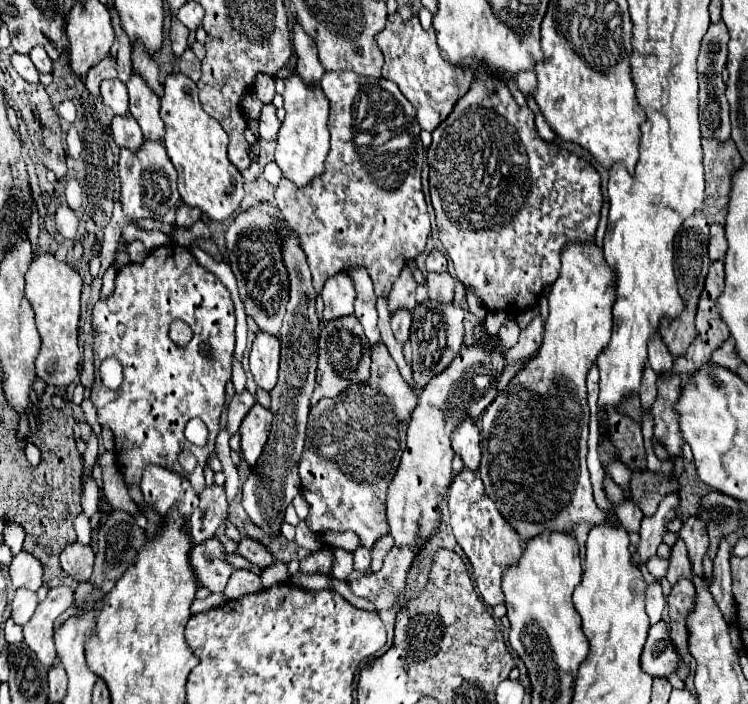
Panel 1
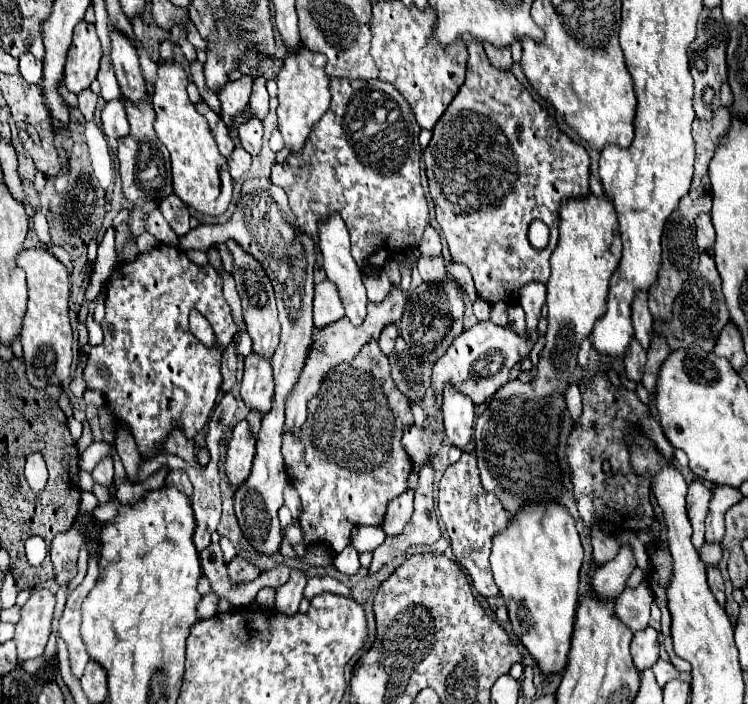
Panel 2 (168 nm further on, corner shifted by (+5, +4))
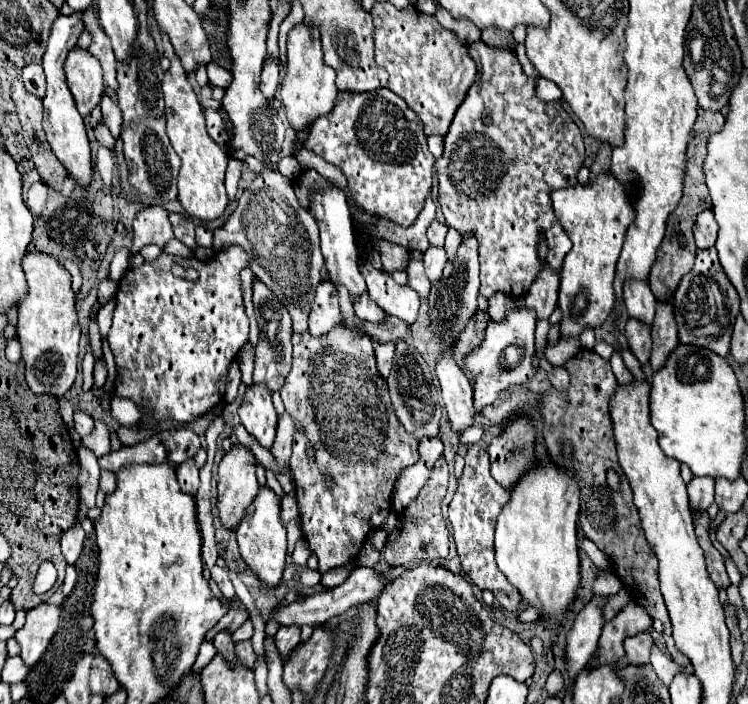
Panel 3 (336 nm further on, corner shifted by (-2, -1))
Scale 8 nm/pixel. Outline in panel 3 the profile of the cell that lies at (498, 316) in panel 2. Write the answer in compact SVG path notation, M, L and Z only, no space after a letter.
M494 294L492 298L488 298L488 304L490 304L488 314L490 314L490 318L492 318L494 322L502 322L502 320L508 316L508 312L516 308L514 300L508 298L506 294Z

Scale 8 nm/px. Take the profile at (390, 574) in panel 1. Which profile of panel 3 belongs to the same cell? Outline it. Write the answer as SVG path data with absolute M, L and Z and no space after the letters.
M440 458L434 464L432 474L426 486L420 490L418 498L410 502L410 506L398 516L398 526L388 534L388 540L384 546L384 560L390 566L404 566L408 560L410 562L424 560L424 558L438 560L448 556L448 530L440 512L440 504L446 496L446 490L448 490L448 464L444 458Z

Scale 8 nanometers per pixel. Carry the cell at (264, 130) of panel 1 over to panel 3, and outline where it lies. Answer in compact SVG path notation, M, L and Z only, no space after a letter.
M274 60L264 62L264 70L262 70L262 84L260 84L260 92L264 94L264 98L268 102L272 102L274 92L278 88L278 72L280 72L280 64Z

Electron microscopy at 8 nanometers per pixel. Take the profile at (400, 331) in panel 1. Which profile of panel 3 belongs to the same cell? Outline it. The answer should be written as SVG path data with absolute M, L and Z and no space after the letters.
M394 342L376 346L376 364L384 378L388 378L388 372L392 368L392 358L394 358Z

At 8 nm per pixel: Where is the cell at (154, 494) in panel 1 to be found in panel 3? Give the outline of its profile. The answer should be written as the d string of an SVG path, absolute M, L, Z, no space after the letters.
M194 460L182 462L182 464L176 468L176 474L178 474L178 482L180 482L182 492L194 496L196 490L198 490L198 468L196 468Z

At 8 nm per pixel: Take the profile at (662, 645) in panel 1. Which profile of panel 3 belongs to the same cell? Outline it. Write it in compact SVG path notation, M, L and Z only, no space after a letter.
M642 632L642 634L636 634L632 638L626 638L624 640L624 648L626 648L624 662L636 664L636 666L650 664L652 646L654 646L654 638L650 636L650 632Z

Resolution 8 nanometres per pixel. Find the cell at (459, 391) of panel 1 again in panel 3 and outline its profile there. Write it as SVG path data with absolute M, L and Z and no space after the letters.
M516 308L508 314L508 318L504 322L492 322L490 320L488 326L486 326L484 342L464 356L464 368L474 378L474 382L472 382L472 386L474 386L474 406L476 406L478 412L484 406L492 404L502 390L506 390L510 386L516 386L516 384L526 384L534 378L534 374L536 374L536 368L532 364L532 360L534 360L534 330L536 330L536 314L532 314L532 310L528 310L528 308Z

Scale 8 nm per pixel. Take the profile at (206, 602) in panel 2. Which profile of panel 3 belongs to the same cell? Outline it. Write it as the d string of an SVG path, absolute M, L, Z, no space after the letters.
M204 640L199 647L198 654L198 662L195 662L192 667L192 674L196 676L196 674L200 674L200 670L214 658L214 654L216 654L216 648L214 648L214 644L212 642L208 642L208 640Z

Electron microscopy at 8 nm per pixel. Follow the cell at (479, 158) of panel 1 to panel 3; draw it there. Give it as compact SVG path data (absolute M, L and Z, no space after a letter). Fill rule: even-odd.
M482 40L468 44L470 56L480 56L478 82L468 90L464 102L444 136L444 154L436 160L440 206L446 224L456 228L462 238L474 236L480 252L480 294L490 298L496 292L522 298L542 266L558 272L566 252L572 248L570 238L554 216L550 194L560 188L578 186L578 170L584 166L584 142L578 126L572 122L560 102L544 104L534 94L534 78L528 78L514 52L506 48L490 48ZM544 232L548 240L548 256L540 260L536 254L538 234Z

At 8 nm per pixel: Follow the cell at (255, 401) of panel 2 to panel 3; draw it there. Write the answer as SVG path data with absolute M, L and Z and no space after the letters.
M252 384L246 388L238 414L244 428L252 436L256 436L262 446L270 448L276 436L278 416L272 404L272 394L268 392L266 384Z

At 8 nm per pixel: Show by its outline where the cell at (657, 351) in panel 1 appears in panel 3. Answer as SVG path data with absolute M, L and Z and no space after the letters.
M626 282L624 284L624 304L630 318L652 326L656 314L656 298L648 282Z

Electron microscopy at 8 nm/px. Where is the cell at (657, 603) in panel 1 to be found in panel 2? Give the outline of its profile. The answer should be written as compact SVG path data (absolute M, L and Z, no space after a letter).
M643 581L635 589L625 589L615 599L615 615L621 623L625 623L633 633L641 631L649 625L649 609L653 603L653 595L647 587L647 581Z

